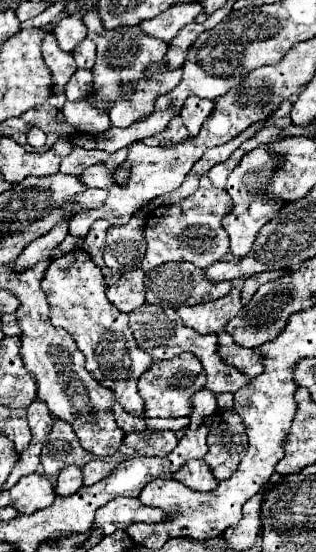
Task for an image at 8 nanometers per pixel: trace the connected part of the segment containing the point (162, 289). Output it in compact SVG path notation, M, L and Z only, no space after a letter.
M165 263L155 267L153 271L145 273L145 285L147 285L147 295L145 301L149 305L159 305L159 307L181 307L181 305L197 305L197 303L207 303L215 301L219 297L225 297L225 289L233 289L229 281L223 283L211 283L205 279L205 271L191 265L191 263Z

